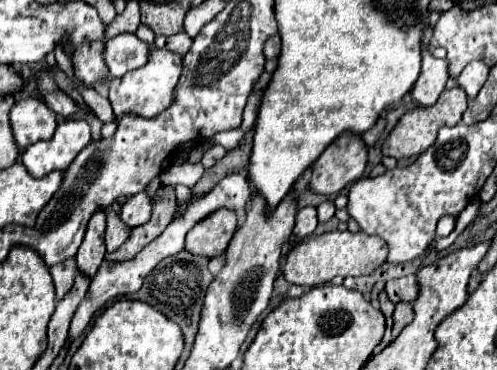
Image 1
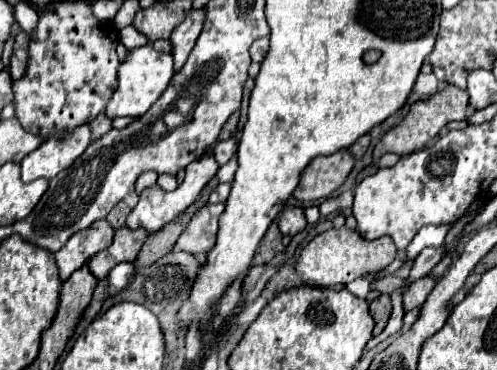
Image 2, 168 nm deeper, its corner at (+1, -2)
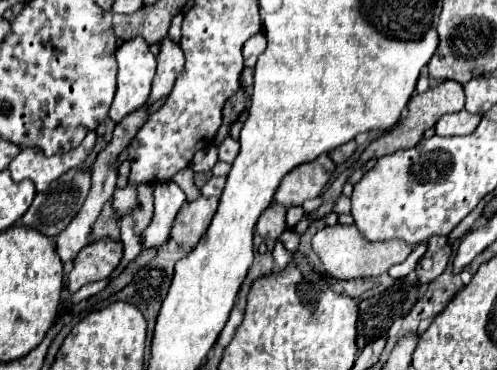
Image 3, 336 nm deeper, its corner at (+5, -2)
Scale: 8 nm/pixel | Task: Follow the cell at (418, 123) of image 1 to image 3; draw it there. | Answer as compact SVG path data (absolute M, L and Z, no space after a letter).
M446 80L434 88L430 88L428 92L424 94L416 94L412 96L412 102L408 104L408 110L406 114L400 118L400 122L384 132L380 138L376 138L364 152L366 158L380 158L380 156L386 156L386 154L392 154L396 150L406 150L406 148L412 148L416 146L420 140L422 140L422 134L424 130L432 128L436 124L436 120L448 112L460 112L464 108L464 90L462 90L462 84L454 82L454 80Z

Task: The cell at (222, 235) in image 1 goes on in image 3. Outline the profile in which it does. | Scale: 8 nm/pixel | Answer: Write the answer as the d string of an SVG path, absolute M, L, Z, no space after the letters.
M198 196L194 202L186 202L172 224L172 240L176 240L180 246L194 248L204 236L204 230L208 230L216 208L218 198L214 196Z

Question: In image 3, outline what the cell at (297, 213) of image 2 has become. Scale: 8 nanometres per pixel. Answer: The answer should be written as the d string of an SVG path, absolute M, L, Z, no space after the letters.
M276 204L268 206L268 210L264 210L256 222L256 232L262 238L278 240L280 234L284 232L284 214L286 214L284 206L276 206Z

